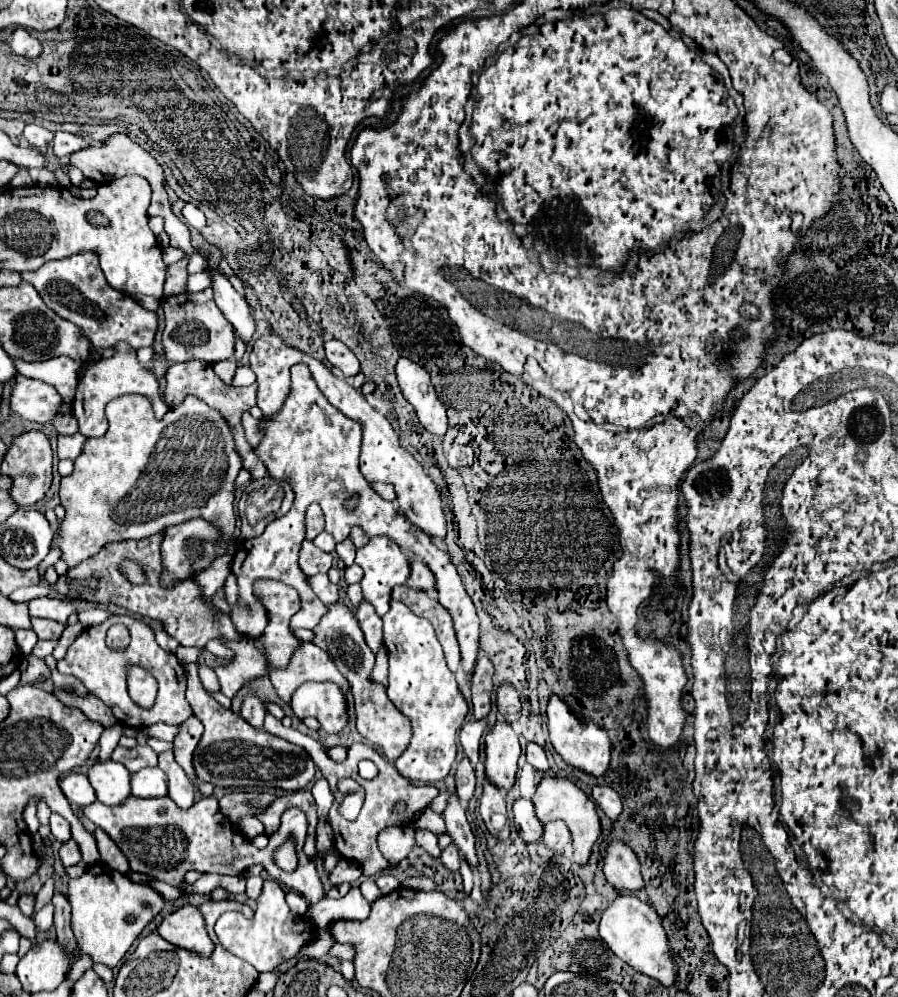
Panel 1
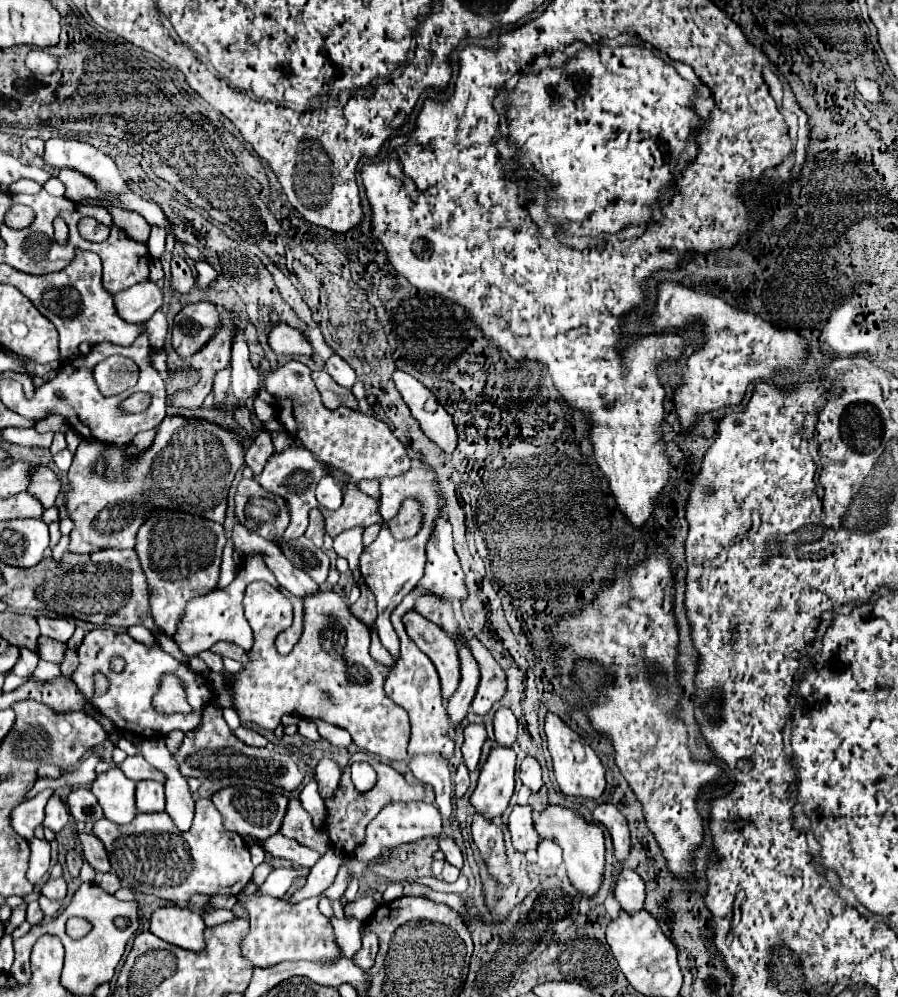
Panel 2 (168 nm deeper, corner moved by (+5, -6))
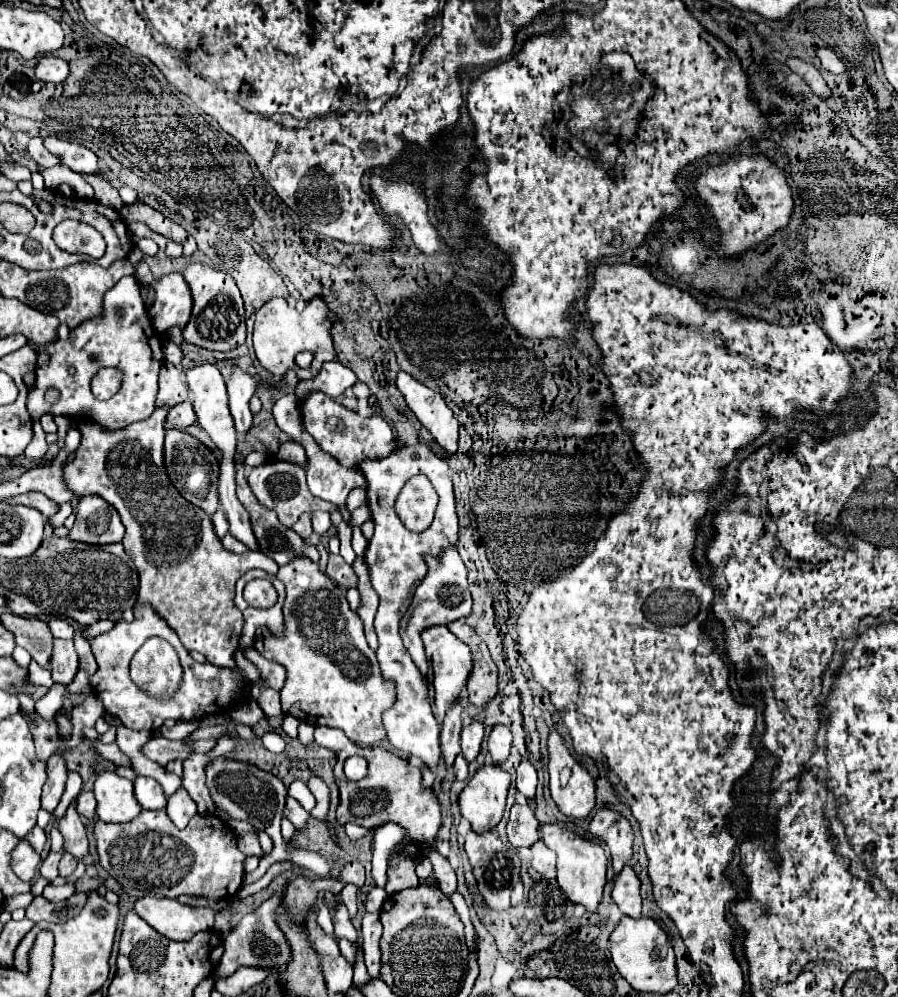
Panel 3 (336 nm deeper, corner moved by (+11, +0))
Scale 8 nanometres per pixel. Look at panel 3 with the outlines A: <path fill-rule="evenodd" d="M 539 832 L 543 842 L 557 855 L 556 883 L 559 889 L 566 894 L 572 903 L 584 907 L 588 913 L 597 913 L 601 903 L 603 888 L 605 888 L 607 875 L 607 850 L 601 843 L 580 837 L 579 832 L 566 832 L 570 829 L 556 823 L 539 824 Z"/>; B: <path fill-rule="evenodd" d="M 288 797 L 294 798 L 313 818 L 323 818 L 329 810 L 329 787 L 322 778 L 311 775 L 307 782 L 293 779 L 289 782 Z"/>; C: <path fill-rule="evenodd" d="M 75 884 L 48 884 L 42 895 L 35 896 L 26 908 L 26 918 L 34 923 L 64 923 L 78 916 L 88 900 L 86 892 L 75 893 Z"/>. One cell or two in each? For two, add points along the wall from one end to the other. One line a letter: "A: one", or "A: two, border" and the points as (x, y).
A: one
B: two, border (306, 782), (308, 790), (315, 801), (311, 811)
C: two, border (73, 892), (69, 897), (56, 902), (47, 900), (42, 894)

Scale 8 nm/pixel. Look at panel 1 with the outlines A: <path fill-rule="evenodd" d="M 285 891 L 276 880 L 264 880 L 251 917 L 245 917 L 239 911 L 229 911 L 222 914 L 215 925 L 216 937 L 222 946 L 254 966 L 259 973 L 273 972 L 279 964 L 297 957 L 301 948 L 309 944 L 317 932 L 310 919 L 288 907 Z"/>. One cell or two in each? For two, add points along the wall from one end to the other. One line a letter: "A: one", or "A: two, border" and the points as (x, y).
A: one

